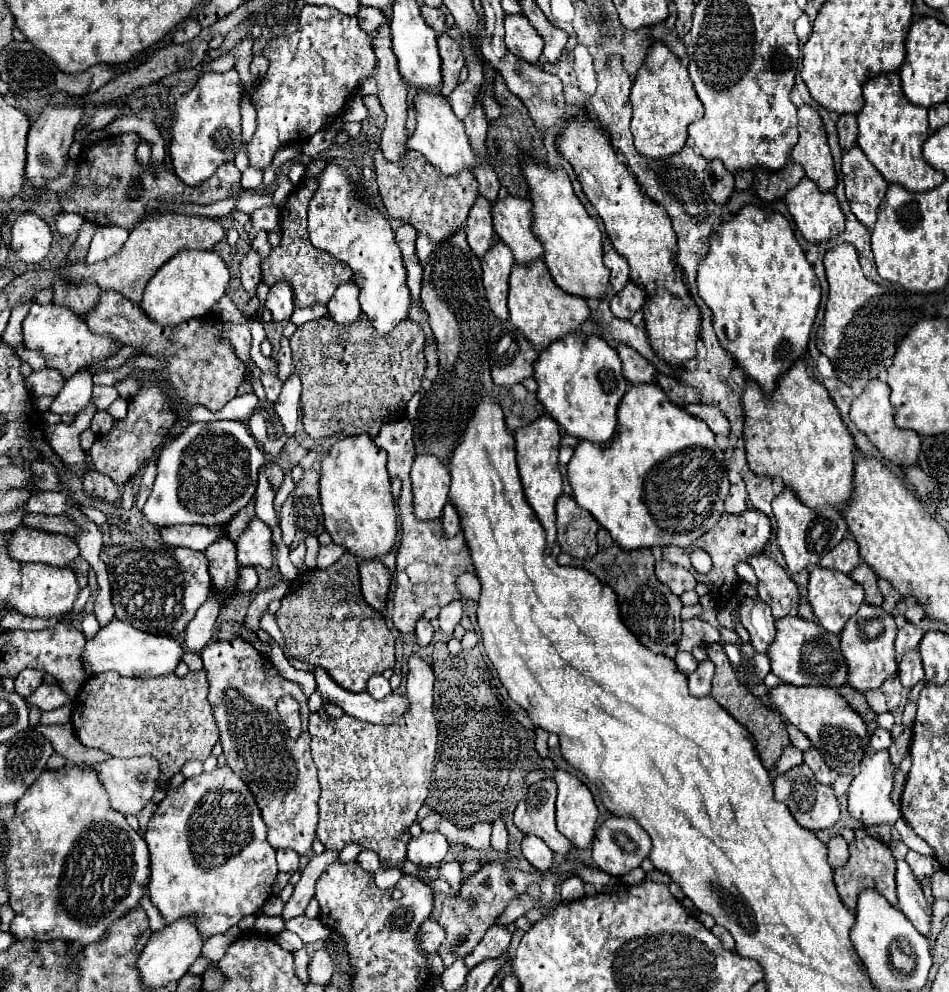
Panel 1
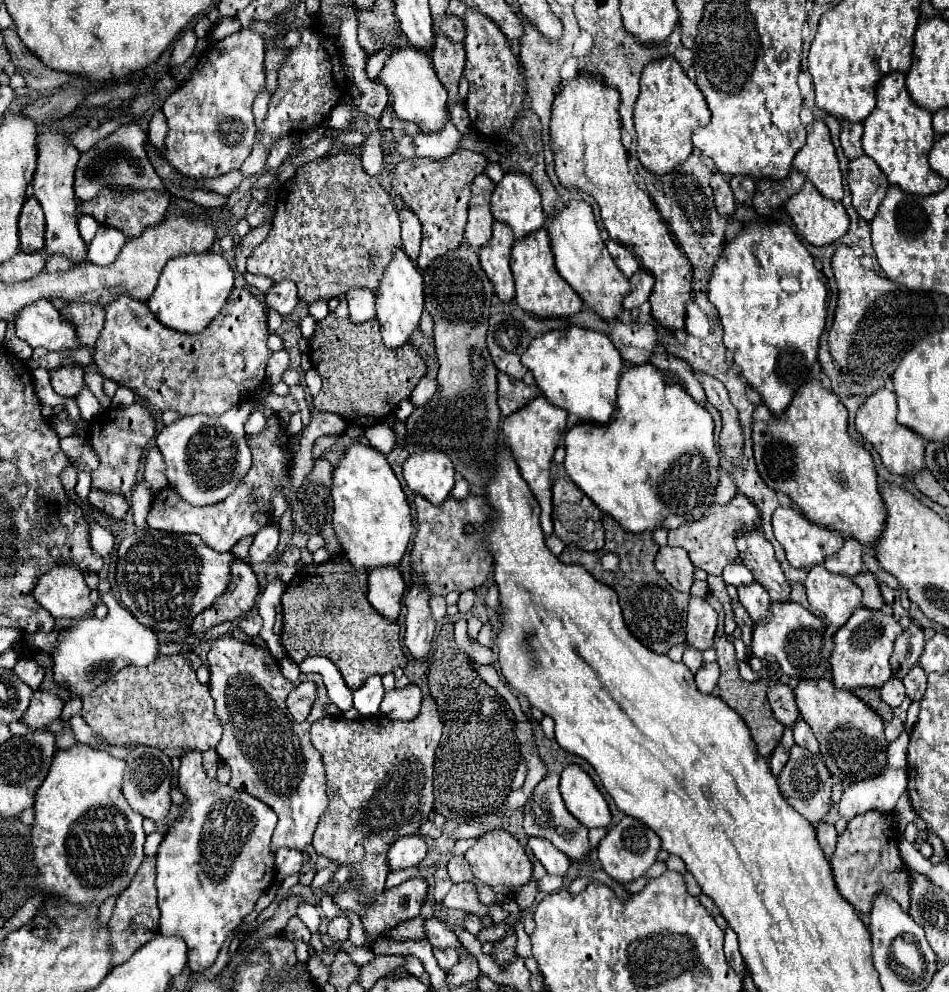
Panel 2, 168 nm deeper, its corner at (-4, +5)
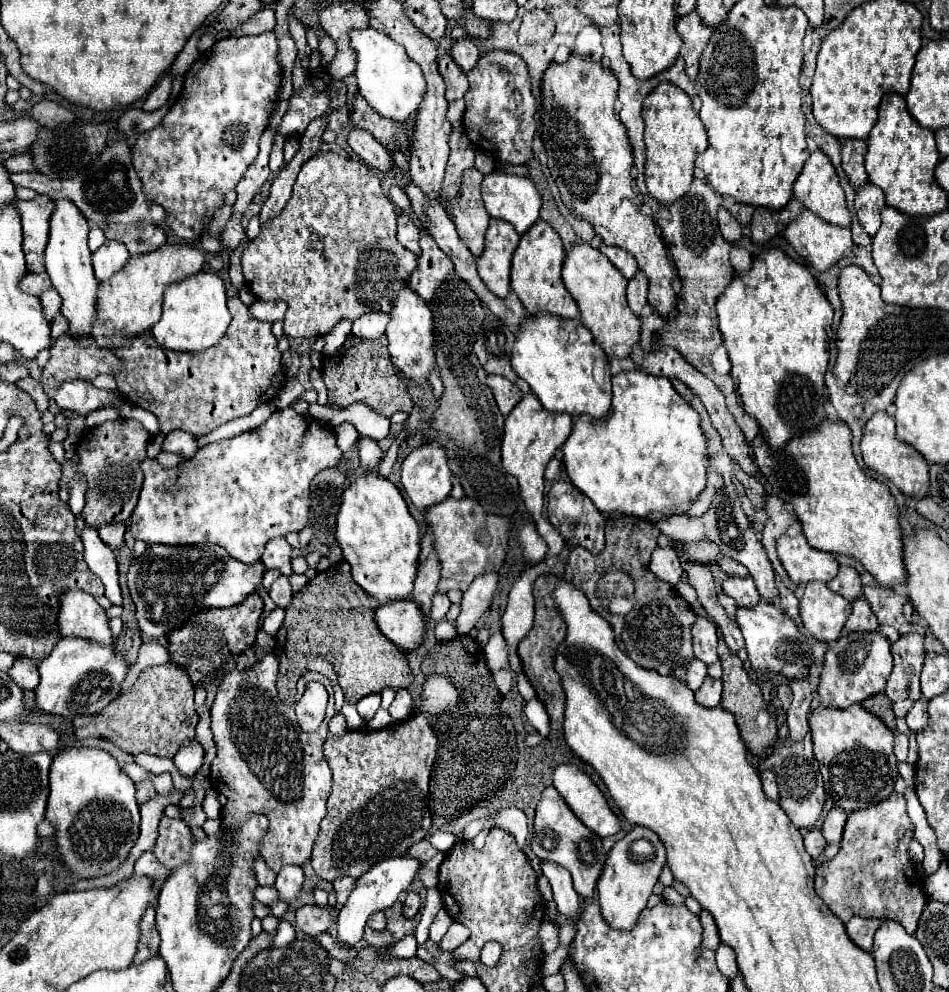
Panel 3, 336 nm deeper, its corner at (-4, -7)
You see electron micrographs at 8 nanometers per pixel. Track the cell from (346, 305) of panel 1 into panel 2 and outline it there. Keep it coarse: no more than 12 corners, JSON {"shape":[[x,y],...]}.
{"shape":[[351,288],[349,302],[351,322],[375,318],[375,292]]}

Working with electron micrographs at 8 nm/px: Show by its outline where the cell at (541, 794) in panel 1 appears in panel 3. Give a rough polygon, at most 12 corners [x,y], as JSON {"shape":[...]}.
{"shape":[[549,786],[531,850],[567,868],[591,898],[607,854]]}

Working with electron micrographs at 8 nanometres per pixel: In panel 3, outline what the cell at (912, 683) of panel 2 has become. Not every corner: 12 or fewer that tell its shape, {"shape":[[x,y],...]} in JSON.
{"shape":[[917,700],[907,714],[911,732],[927,726],[927,700]]}

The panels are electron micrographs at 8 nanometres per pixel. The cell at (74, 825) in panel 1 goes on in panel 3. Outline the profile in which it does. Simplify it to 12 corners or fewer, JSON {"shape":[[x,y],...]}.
{"shape":[[101,748],[53,756],[45,818],[97,878],[139,836],[133,780]]}

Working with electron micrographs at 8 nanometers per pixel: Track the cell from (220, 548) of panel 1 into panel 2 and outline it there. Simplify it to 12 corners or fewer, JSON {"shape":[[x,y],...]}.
{"shape":[[241,558],[231,564],[231,586],[191,624],[193,634],[247,614],[259,584]]}

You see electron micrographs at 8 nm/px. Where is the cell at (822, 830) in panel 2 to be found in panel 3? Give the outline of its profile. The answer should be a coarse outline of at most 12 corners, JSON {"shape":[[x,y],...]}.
{"shape":[[815,828],[803,834],[805,850],[811,858],[823,854],[827,842]]}

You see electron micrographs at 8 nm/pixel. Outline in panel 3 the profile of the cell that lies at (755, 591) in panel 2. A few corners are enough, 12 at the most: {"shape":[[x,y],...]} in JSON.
{"shape":[[729,576],[723,592],[739,606],[761,600],[751,576]]}

